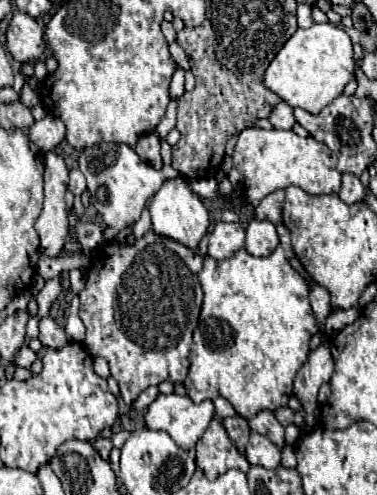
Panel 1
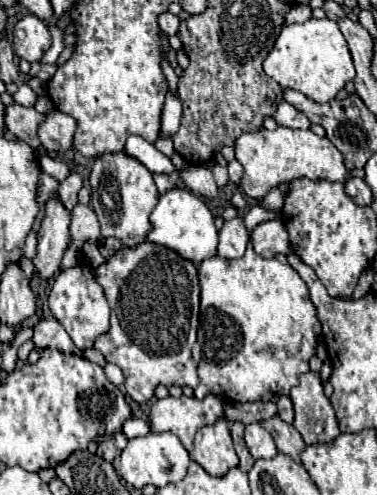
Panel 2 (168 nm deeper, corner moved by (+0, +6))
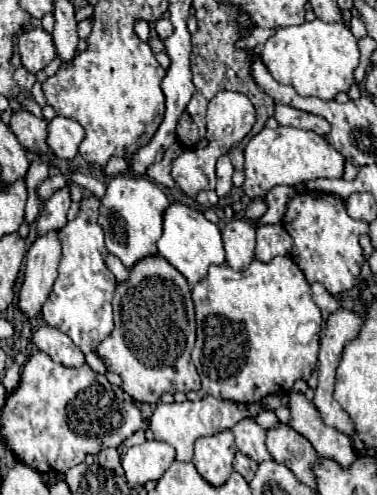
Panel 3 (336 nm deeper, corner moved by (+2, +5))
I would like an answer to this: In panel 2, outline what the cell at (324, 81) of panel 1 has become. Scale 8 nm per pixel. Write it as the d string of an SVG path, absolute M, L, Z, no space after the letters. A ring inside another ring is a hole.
M310 18L302 24L284 26L264 60L264 72L274 78L282 88L298 90L318 104L336 98L344 84L350 82L356 74L342 32L338 30L338 24L328 18Z

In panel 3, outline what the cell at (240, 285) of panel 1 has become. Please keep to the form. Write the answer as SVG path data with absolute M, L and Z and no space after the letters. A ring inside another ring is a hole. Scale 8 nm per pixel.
M290 255L276 257L270 263L252 261L244 271L224 265L212 265L208 275L192 287L196 305L196 349L202 357L192 357L202 379L202 393L236 403L256 403L272 393L286 393L298 379L308 379L318 363L318 343L302 345L296 339L300 323L320 323L320 309L312 301L310 285Z

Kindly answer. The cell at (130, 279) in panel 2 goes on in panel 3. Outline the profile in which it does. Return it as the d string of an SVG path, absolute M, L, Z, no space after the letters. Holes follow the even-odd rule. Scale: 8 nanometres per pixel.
M150 255L130 267L130 277L116 285L114 331L96 349L108 371L122 377L122 389L142 403L158 403L162 393L200 389L200 377L190 359L196 323L194 303L186 277L164 257Z

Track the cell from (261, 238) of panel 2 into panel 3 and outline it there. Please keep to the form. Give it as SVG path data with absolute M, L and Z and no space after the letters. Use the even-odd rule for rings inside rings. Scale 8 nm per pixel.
M280 223L260 225L256 229L256 259L272 261L278 255L286 255L292 249L292 237L284 231Z

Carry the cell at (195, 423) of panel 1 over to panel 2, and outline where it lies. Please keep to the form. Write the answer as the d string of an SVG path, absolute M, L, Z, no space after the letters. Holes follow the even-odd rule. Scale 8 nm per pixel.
M208 394L204 400L168 396L156 400L150 408L152 432L176 434L188 452L194 448L194 434L204 426L216 424L220 418L224 418L224 400L216 394Z

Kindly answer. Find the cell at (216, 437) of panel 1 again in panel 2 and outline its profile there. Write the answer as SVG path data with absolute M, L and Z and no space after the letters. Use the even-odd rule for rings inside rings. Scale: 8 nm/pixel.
M218 420L214 426L198 430L192 458L210 476L224 476L230 468L238 466L238 456L234 452L226 420Z

